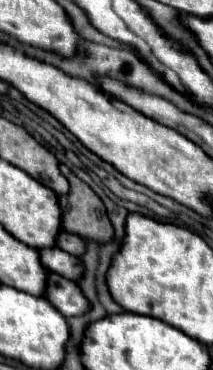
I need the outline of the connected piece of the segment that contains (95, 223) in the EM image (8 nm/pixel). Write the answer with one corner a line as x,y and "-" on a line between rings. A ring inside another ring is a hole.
64,166
60,170
70,182
70,192
58,198
62,210
62,230
68,230
86,240
108,242
114,230
106,216
102,200
70,170
66,170

